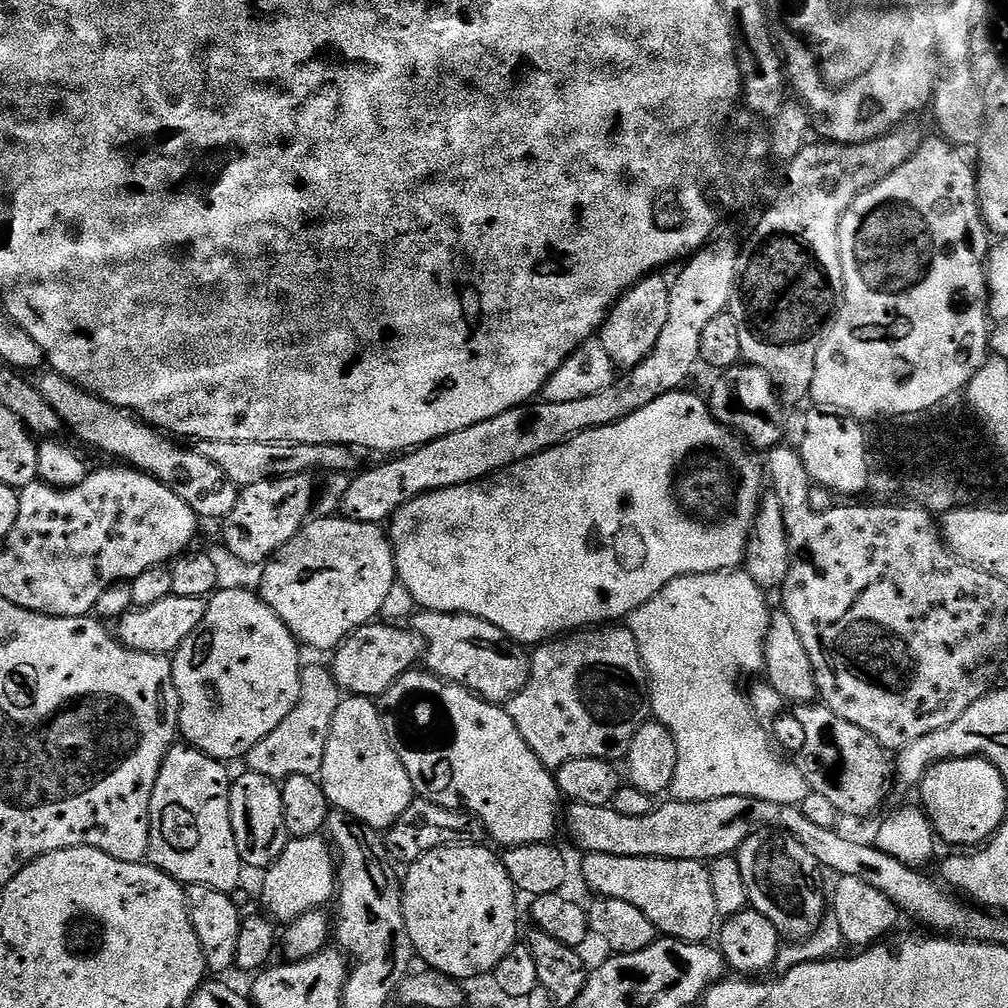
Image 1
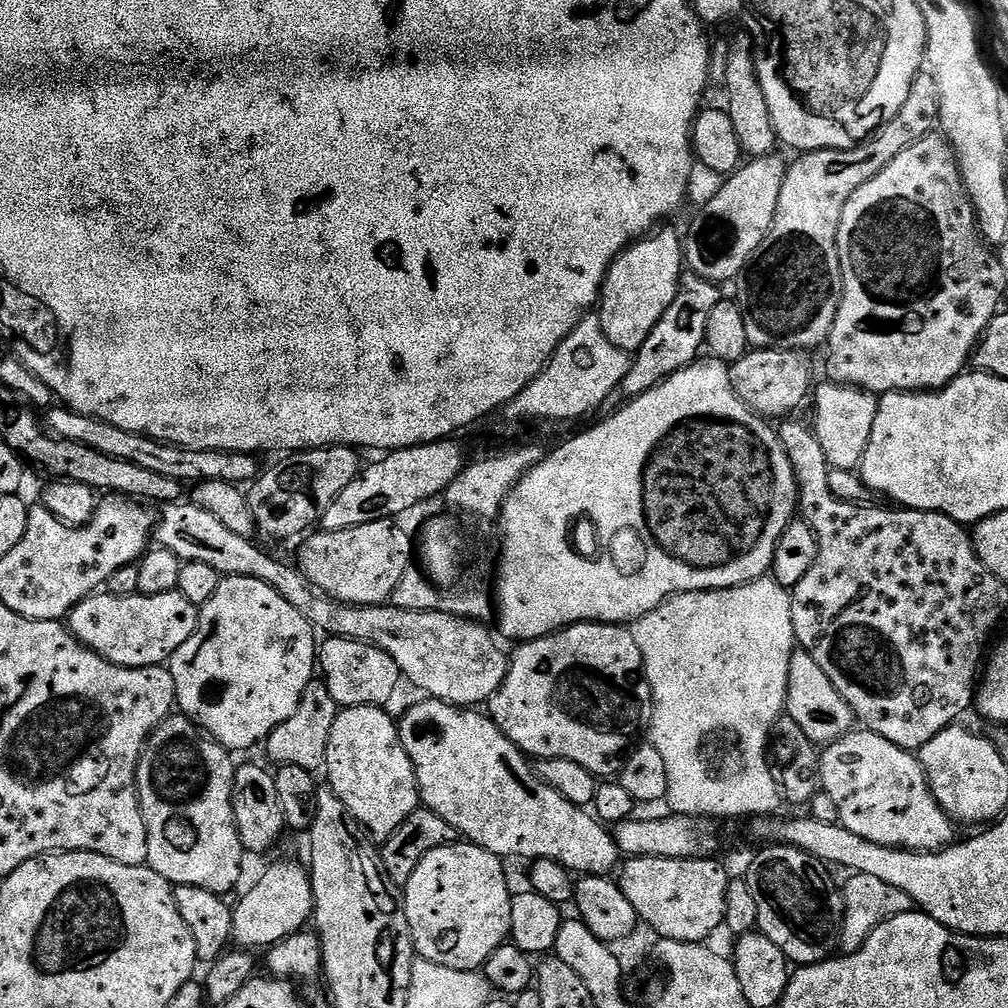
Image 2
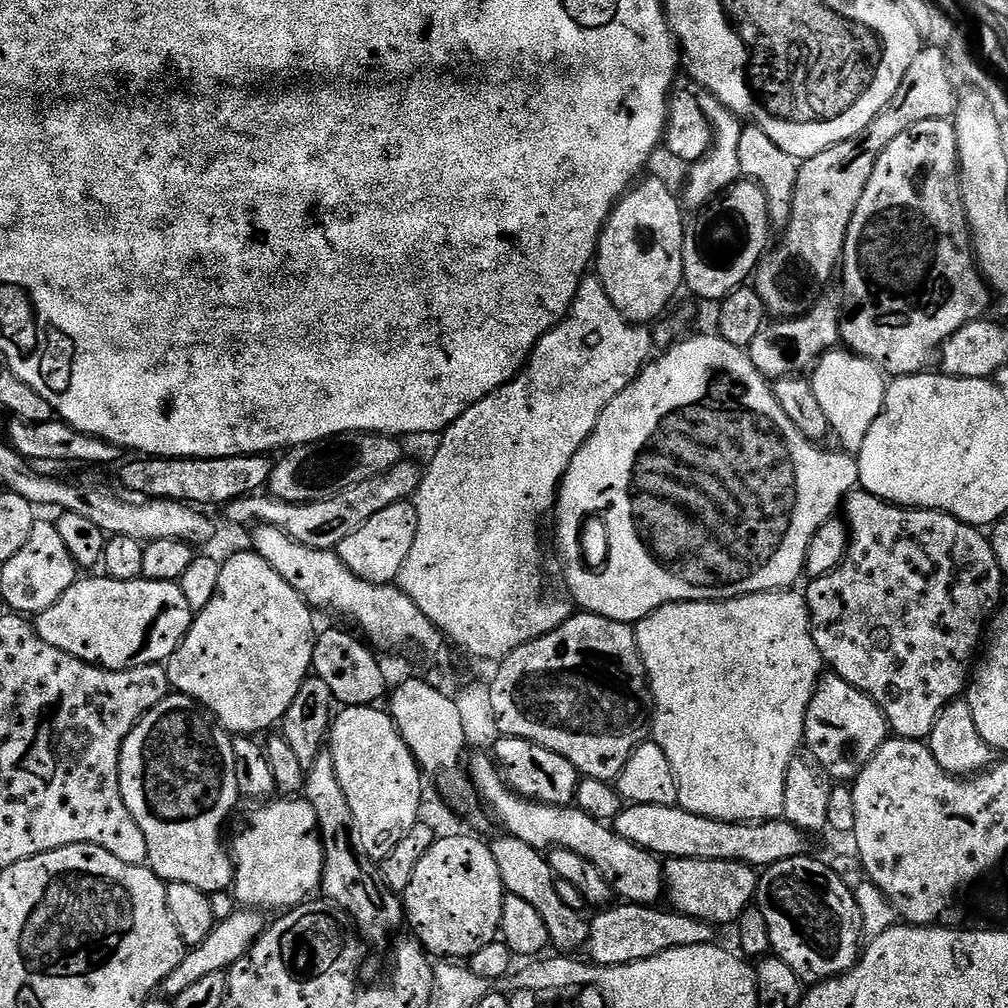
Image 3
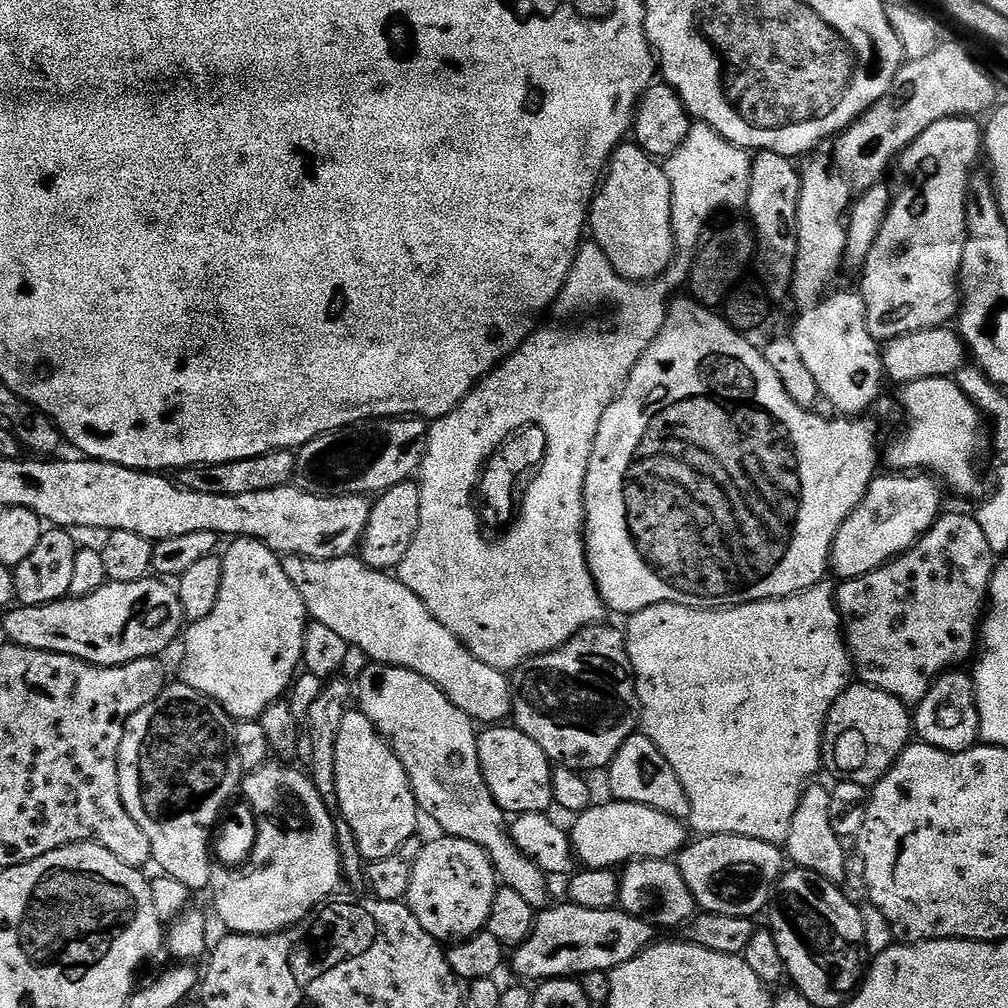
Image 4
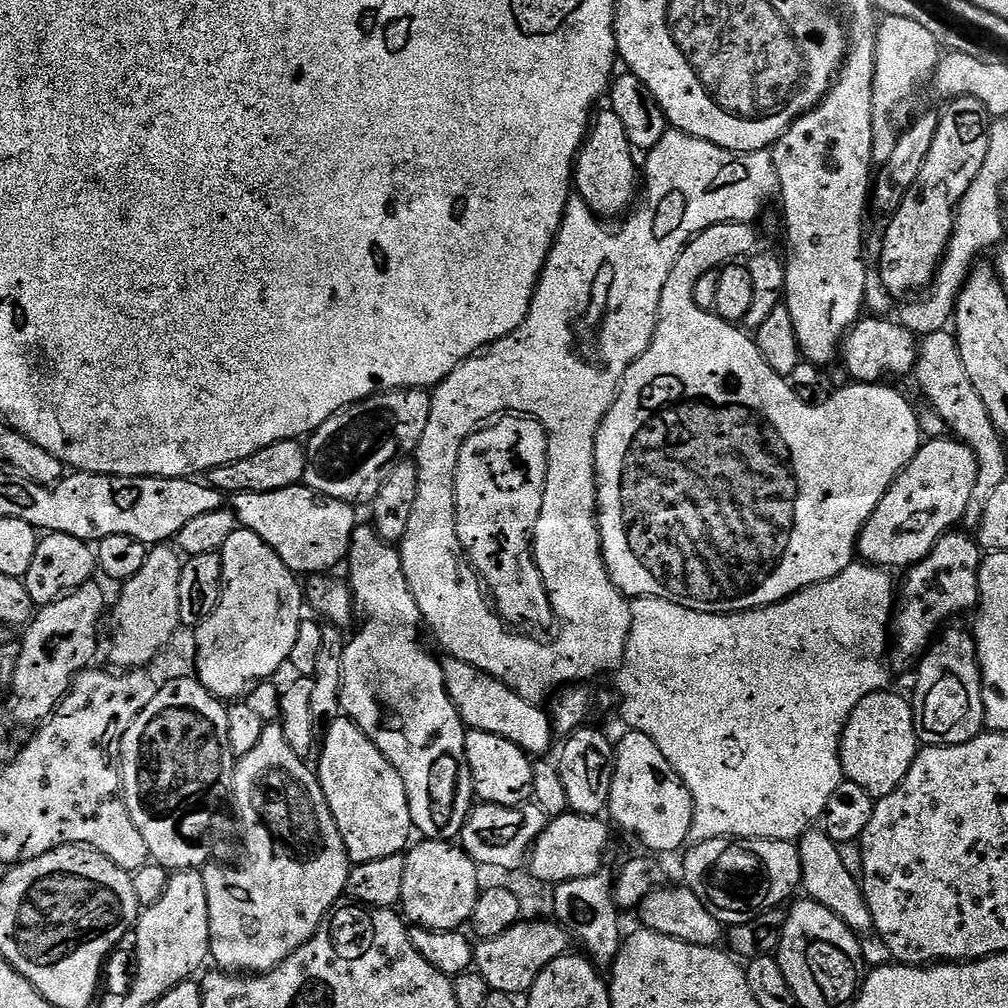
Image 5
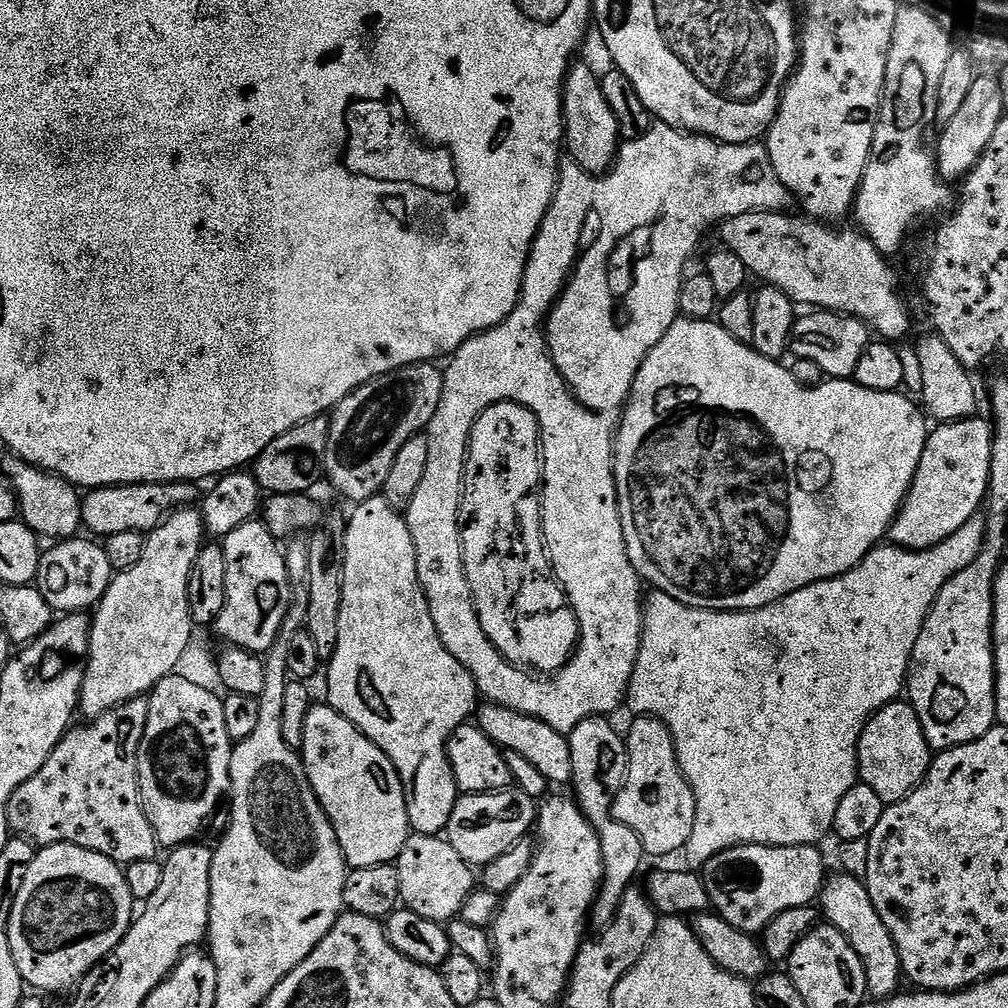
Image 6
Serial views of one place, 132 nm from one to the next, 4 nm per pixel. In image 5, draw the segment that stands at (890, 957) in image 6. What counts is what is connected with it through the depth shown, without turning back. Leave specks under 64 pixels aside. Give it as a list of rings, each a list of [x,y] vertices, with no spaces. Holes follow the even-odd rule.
[[[809,830],[800,837],[798,847],[803,891],[808,891],[805,893],[811,899],[819,901],[820,904],[838,914],[851,926],[853,932],[865,934],[864,932],[869,931],[871,933],[874,925],[868,909],[868,899],[864,896],[861,881],[852,876],[850,870],[846,870],[846,862],[842,862],[840,845],[834,843],[823,830]]]

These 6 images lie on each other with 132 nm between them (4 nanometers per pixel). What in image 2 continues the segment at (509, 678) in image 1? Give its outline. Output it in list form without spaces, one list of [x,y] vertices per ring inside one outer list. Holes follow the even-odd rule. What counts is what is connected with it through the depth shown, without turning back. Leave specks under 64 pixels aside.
[[[173,502],[159,509],[160,517],[154,520],[154,540],[157,545],[170,550],[181,561],[193,560],[214,566],[221,577],[245,576],[258,578],[266,586],[274,586],[294,610],[301,612],[313,629],[325,637],[341,636],[347,640],[368,642],[386,650],[400,667],[401,677],[408,680],[425,697],[441,700],[456,708],[471,709],[487,705],[495,692],[504,685],[508,673],[509,653],[496,645],[497,637],[484,629],[483,623],[466,620],[439,612],[402,610],[391,602],[382,604],[342,604],[332,596],[309,584],[295,567],[275,560],[263,552],[255,539],[234,534],[222,526],[210,510],[202,510],[191,502]]]

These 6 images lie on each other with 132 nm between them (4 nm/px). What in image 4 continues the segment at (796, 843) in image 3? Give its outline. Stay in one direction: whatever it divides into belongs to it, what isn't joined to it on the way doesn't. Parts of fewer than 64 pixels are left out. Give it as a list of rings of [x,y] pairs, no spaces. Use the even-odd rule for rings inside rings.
[[[609,799],[607,803],[593,803],[575,817],[576,825],[570,828],[572,851],[584,868],[615,869],[634,860],[667,860],[689,843],[690,832],[683,819],[634,802]]]

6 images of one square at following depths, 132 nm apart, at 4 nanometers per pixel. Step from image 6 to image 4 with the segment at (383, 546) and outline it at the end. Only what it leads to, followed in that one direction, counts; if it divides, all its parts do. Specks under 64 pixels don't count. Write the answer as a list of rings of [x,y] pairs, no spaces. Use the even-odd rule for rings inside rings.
[[[369,663],[368,669],[360,676],[360,688],[358,684],[358,696],[360,692],[359,711],[376,728],[392,746],[392,753],[402,762],[406,774],[412,783],[412,789],[416,795],[416,802],[421,813],[424,812],[437,824],[443,835],[453,836],[466,842],[474,842],[492,860],[492,867],[496,869],[499,883],[505,888],[514,890],[530,906],[537,910],[549,907],[548,877],[537,864],[512,841],[509,829],[506,827],[506,813],[498,806],[496,799],[490,794],[490,790],[484,781],[484,775],[478,762],[478,735],[477,725],[458,706],[454,706],[422,674],[414,674],[405,668],[395,668],[389,664]]]

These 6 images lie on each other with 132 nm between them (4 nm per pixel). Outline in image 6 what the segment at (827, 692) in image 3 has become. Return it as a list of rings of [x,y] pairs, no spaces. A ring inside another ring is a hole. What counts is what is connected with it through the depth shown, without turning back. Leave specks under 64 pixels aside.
[[[893,702],[868,719],[856,747],[856,766],[859,783],[870,786],[884,805],[897,804],[924,780],[928,766],[934,759],[934,750],[928,745],[922,722],[911,703]]]

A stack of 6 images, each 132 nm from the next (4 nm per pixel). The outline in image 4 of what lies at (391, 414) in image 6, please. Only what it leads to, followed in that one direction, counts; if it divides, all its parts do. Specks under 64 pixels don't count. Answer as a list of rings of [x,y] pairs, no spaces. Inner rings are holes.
[[[373,418],[336,432],[323,432],[295,453],[295,487],[315,496],[383,494],[417,475],[427,435],[428,424],[419,418]]]

